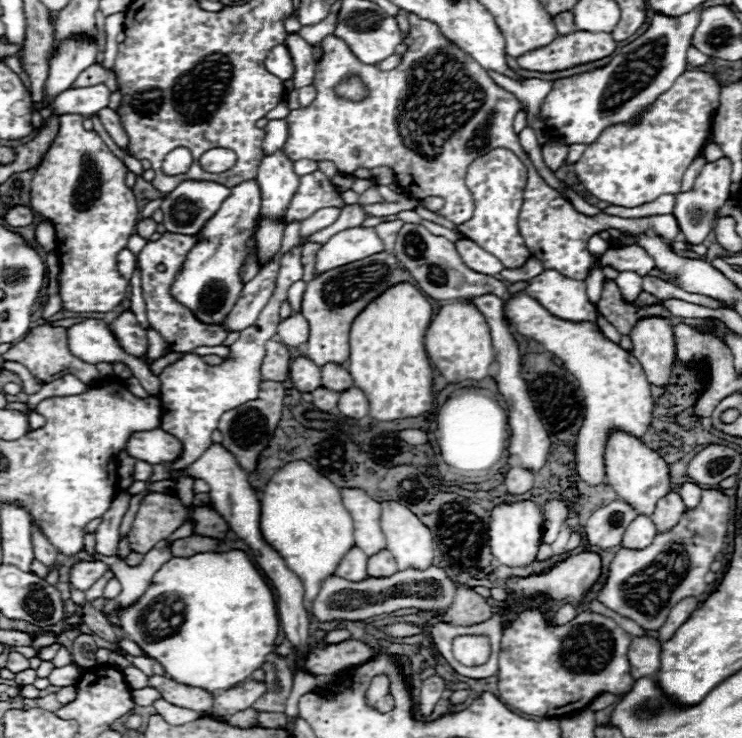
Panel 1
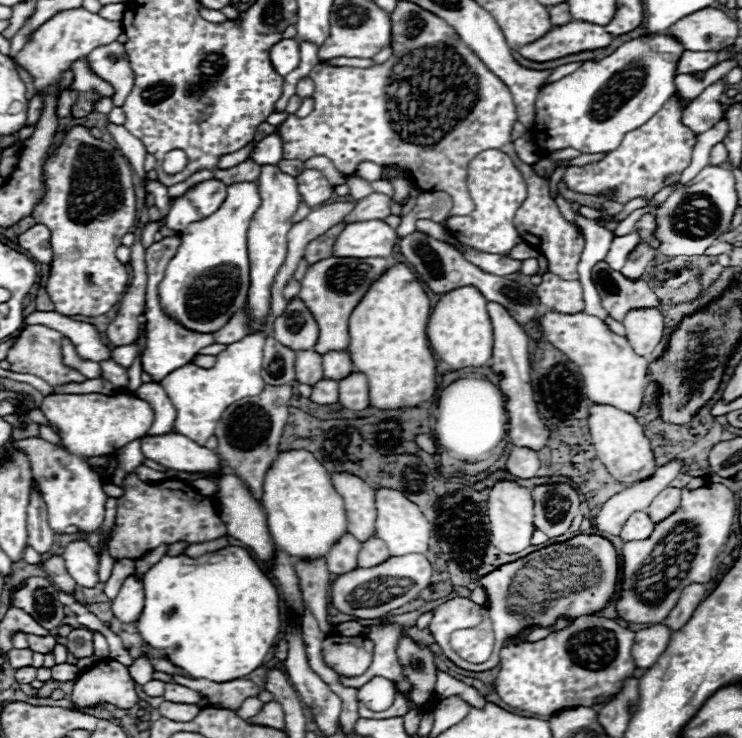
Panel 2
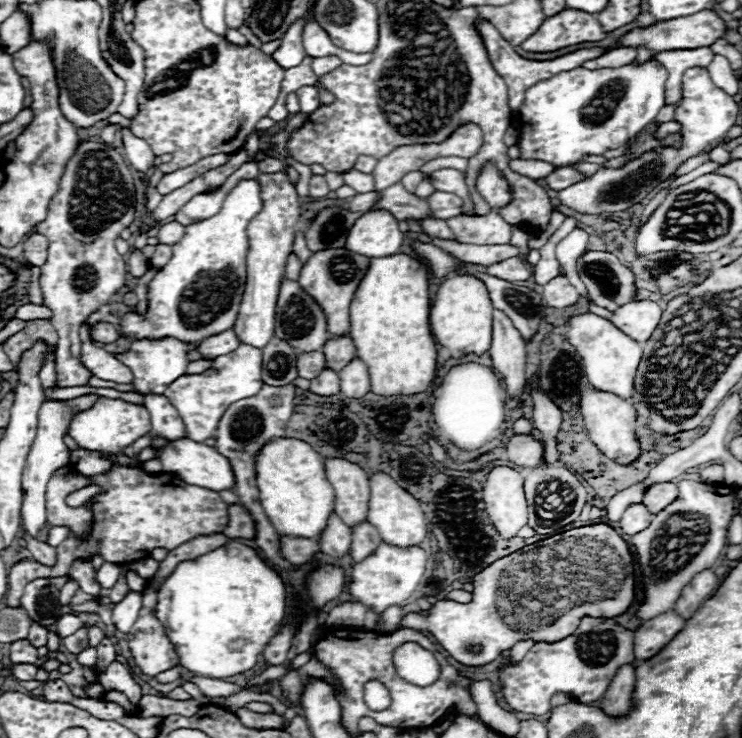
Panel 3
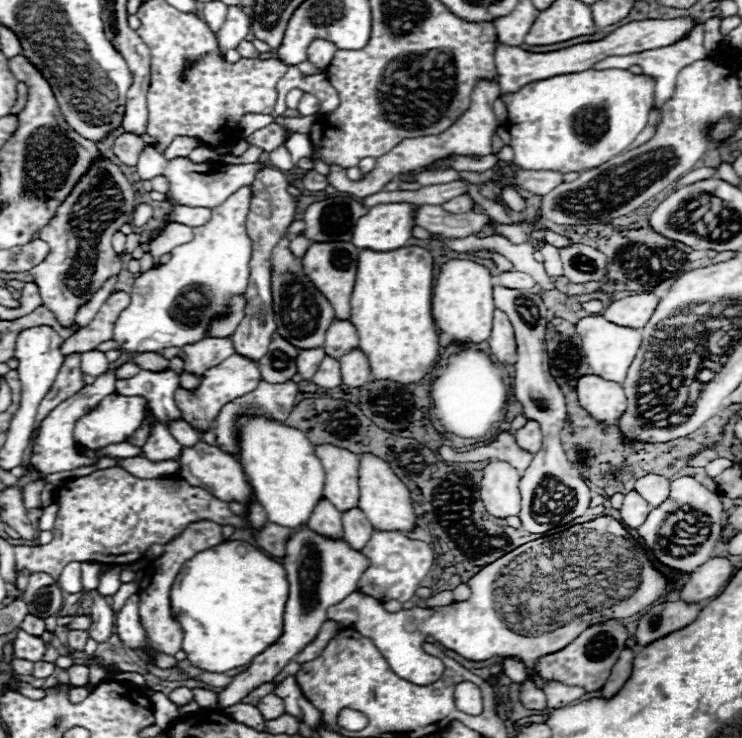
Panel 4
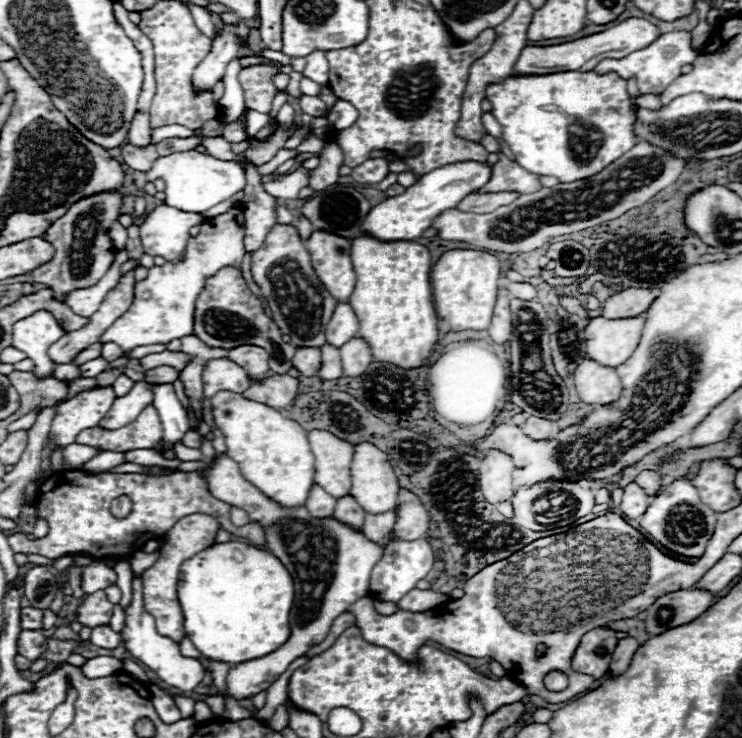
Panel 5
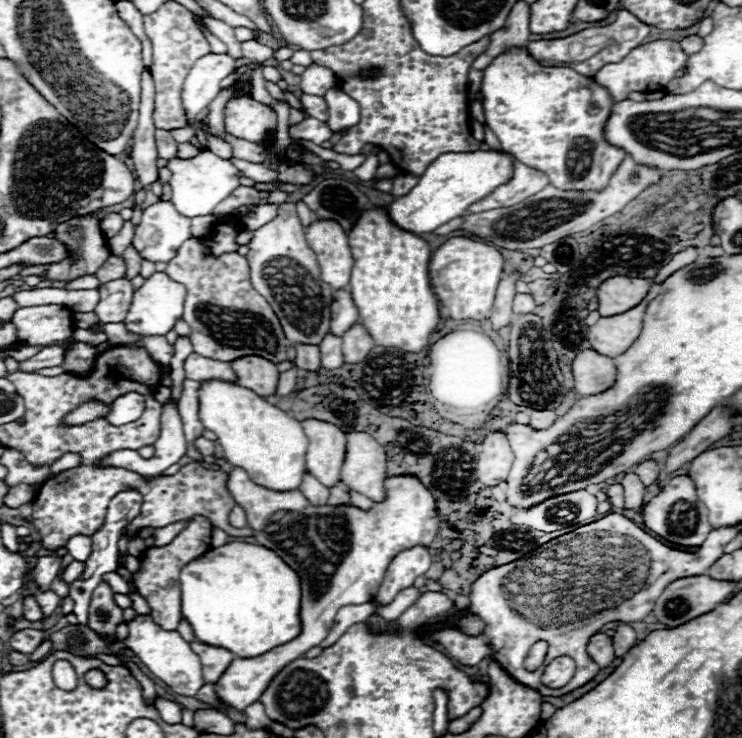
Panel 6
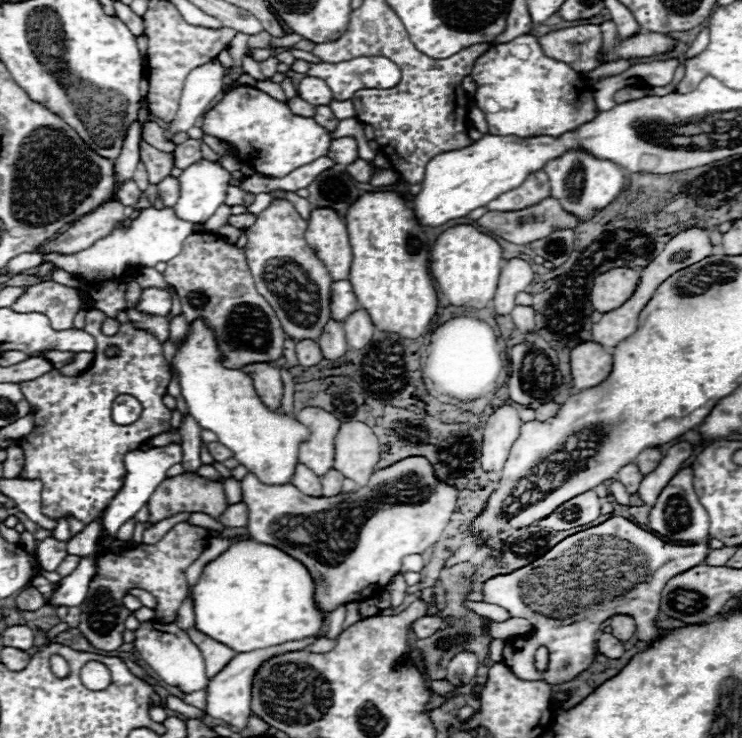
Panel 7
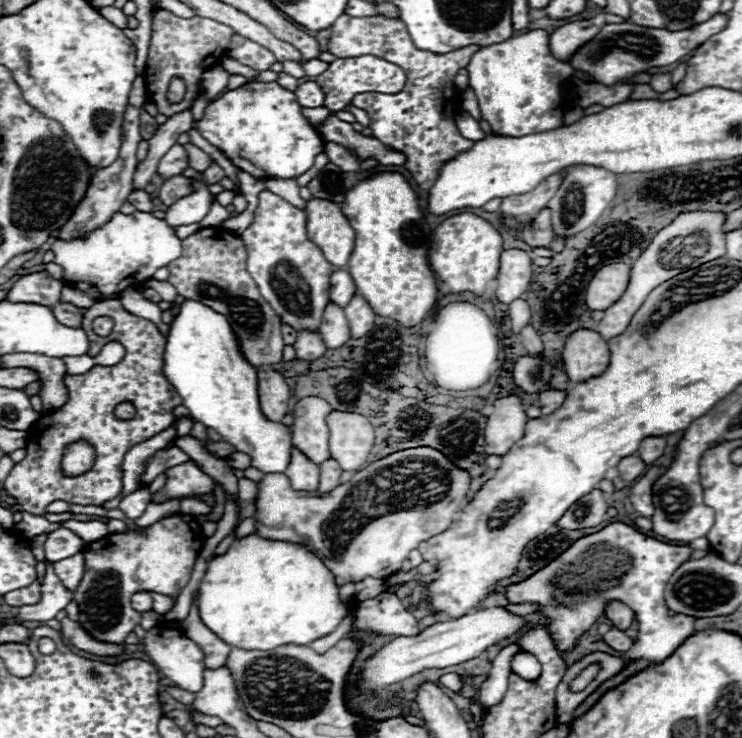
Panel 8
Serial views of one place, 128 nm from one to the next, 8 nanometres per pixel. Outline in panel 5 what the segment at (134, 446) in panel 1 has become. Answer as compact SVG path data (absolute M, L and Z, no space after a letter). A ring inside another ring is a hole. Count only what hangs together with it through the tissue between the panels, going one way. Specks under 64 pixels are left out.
M72 443L64 449L64 466L66 469L78 469L88 462L90 458L94 458L96 454L100 454L100 452L102 450L98 450L94 446ZM218 454L210 462L210 466L204 470L204 478L214 498L242 508L252 522L260 522L264 526L266 550L280 558L294 580L296 596L290 608L290 638L278 650L274 650L274 654L242 662L242 666L234 666L228 672L228 692L232 698L242 700L266 690L288 668L290 662L304 656L312 646L326 638L334 618L340 616L346 606L362 596L368 596L370 572L380 560L382 550L380 546L368 542L362 532L350 530L334 518L314 520L306 508L286 510L278 506L248 482L240 472L238 462L226 454Z

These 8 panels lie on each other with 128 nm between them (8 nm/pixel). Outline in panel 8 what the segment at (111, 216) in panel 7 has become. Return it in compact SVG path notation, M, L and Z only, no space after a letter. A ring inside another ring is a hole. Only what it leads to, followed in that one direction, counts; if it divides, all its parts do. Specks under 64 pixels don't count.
M134 106L126 108L126 116L124 124L122 124L122 148L120 148L120 156L112 166L100 168L98 174L94 174L94 182L90 182L90 190L86 192L86 198L80 202L78 210L74 210L74 218L70 218L70 222L66 222L66 226L62 226L60 230L60 240L76 240L76 238L84 238L90 232L94 232L96 228L104 226L116 212L120 212L122 204L128 200L128 194L132 192L132 178L138 166L136 160L136 148L142 140L140 136L140 110Z

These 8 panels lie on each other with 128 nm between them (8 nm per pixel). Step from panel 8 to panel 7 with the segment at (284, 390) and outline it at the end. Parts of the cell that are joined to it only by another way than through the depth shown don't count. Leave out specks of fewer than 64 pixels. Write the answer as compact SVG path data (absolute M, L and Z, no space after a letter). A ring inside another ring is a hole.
M256 362L248 364L242 368L250 378L252 384L260 396L260 400L270 408L278 410L282 404L282 380L280 380L280 370L274 368L272 364L266 362Z

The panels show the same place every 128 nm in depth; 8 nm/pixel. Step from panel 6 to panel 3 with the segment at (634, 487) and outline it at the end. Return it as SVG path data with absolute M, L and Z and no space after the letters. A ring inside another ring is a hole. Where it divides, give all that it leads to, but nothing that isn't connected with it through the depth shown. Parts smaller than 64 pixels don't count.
M644 504L628 506L626 514L620 520L620 530L622 530L622 534L634 536L634 534L646 530L650 526L650 522L652 522L652 514L646 510Z

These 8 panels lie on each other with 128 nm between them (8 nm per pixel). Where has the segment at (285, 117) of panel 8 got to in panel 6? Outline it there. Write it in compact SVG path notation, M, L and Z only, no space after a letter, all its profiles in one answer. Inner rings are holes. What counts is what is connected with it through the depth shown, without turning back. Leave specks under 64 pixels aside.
M248 96L230 98L224 110L224 126L236 138L264 144L270 140L268 130L276 128L276 112ZM314 118L302 120L300 124L288 128L288 132L294 138L306 138L306 140L310 140L314 144L322 144L322 142L332 138L332 130L328 128L328 124L326 122L318 122Z

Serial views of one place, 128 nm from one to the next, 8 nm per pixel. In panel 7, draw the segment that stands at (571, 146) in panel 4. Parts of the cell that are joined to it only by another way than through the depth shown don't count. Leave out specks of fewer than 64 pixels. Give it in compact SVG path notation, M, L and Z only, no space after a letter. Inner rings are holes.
M522 36L494 46L478 58L472 70L476 82L476 106L488 120L494 136L552 136L578 130L582 124L596 118L596 102L592 86L580 82L580 76L564 62L544 56L536 36ZM568 150L566 154L550 160L544 164L544 172L550 178L552 194L560 198L562 208L576 214L576 216L588 216L592 208L604 208L608 206L616 194L622 188L624 172L610 160L602 160L592 156L586 150Z

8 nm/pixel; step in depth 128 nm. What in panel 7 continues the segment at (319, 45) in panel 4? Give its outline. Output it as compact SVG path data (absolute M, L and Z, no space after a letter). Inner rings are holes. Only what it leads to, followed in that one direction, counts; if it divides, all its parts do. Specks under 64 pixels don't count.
M306 76L298 84L298 96L310 102L312 106L318 106L318 104L328 104L332 98L332 92L330 92L330 86L322 78Z

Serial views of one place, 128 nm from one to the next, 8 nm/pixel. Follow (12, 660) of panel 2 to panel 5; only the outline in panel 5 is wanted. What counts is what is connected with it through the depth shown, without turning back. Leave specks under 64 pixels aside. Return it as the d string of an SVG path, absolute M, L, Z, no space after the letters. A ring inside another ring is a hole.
M22 630L18 636L18 654L32 662L42 658L46 646L46 636L40 630Z

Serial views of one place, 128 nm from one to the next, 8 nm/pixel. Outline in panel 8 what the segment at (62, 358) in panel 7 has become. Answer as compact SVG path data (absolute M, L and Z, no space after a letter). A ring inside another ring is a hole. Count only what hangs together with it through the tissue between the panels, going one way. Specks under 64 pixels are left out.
M114 298L114 300L96 302L92 308L88 308L82 318L82 328L90 336L90 356L96 356L100 352L100 346L116 340L126 348L126 356L122 358L122 362L114 366L94 366L86 374L68 376L62 358L50 358L44 354L2 356L4 368L26 366L40 372L40 380L44 380L44 388L40 394L44 410L54 410L60 406L58 410L44 414L38 422L34 422L28 428L26 458L18 462L4 480L6 492L18 498L20 506L34 516L46 514L46 506L56 500L64 500L68 504L80 504L80 506L90 506L90 504L102 506L104 502L116 497L122 490L122 458L126 456L126 452L132 446L140 444L142 440L148 440L158 432L166 430L176 420L172 408L182 404L174 386L170 386L168 378L164 376L162 356L164 356L166 340L150 320L126 312L120 300ZM98 316L110 316L114 320L112 334L98 336L92 332L92 322ZM124 400L130 400L136 406L136 418L130 422L122 422L112 414L114 406ZM78 440L90 442L96 452L96 458L90 472L80 474L76 478L68 478L62 474L62 456L66 446Z

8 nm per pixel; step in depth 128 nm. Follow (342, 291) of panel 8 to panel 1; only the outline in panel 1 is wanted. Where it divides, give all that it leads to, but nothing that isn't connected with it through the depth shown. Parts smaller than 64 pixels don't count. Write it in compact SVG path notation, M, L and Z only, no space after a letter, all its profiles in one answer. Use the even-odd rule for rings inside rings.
M324 366L322 368L322 386L340 394L340 392L352 388L354 382L344 366Z

